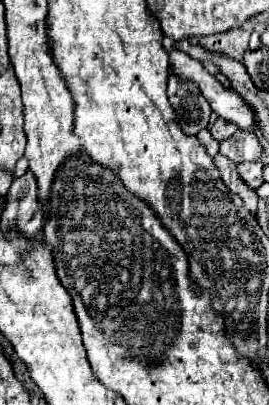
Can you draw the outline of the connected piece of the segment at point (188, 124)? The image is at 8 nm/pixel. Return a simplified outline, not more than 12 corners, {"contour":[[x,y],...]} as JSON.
{"contour":[[170,73],[168,99],[184,133],[208,127],[212,109],[194,81]]}

